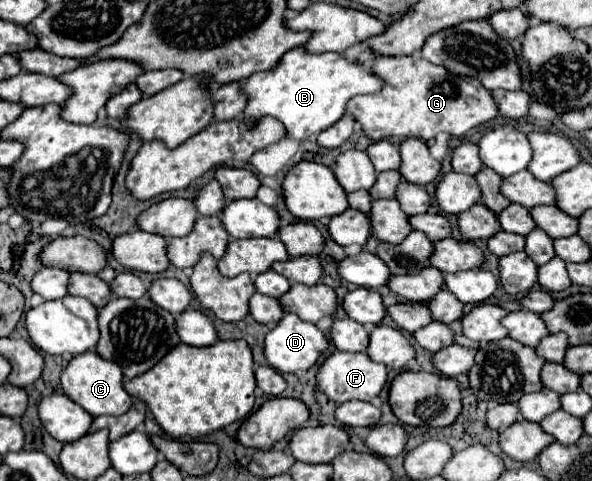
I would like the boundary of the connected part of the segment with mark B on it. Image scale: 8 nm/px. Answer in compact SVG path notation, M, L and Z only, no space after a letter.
M301 45L287 51L273 69L253 73L243 83L243 91L249 95L243 117L249 125L255 125L255 121L263 115L277 117L285 125L287 137L307 139L337 123L345 115L351 97L379 93L381 89L381 77L377 77L371 69L365 69L361 63L347 59L341 53L309 53Z

